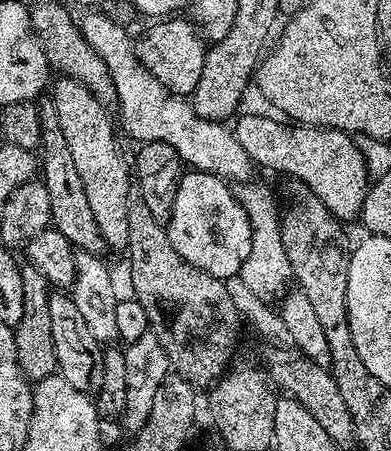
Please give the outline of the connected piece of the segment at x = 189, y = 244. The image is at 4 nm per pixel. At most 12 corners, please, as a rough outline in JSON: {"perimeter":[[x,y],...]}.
{"perimeter":[[183,171],[168,242],[218,280],[239,275],[251,229],[213,172]]}

